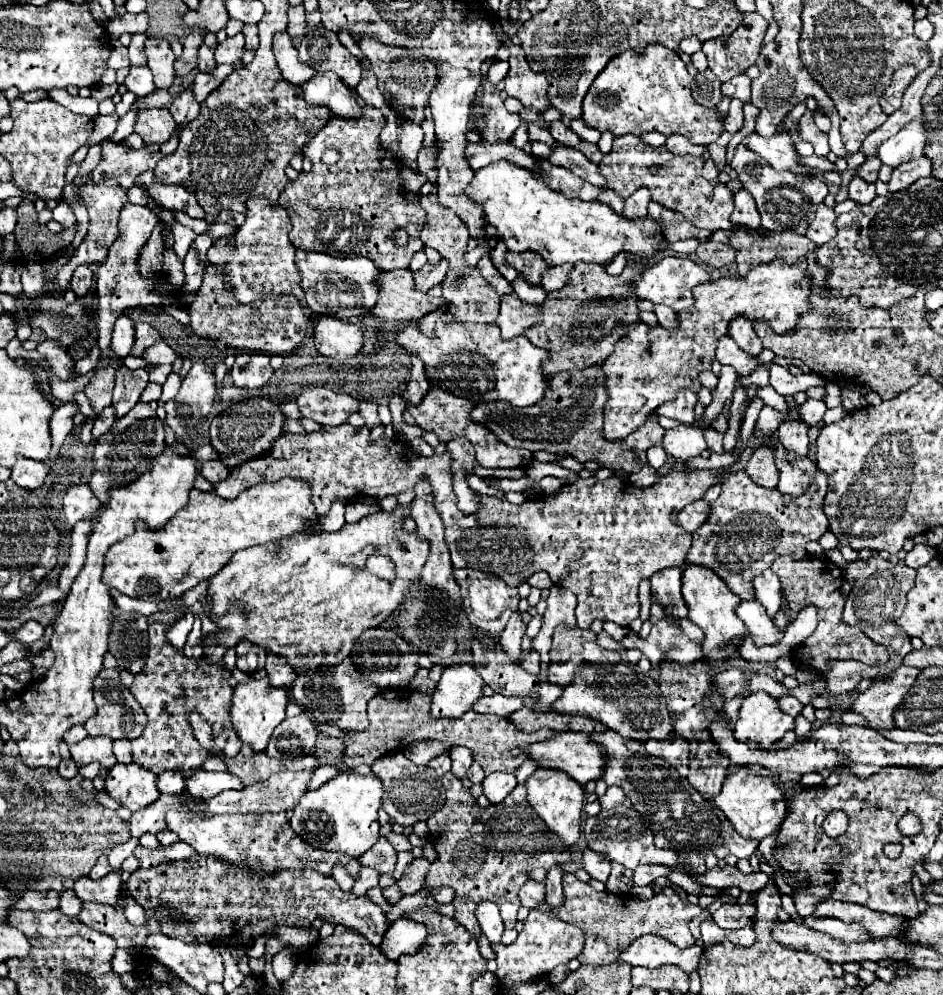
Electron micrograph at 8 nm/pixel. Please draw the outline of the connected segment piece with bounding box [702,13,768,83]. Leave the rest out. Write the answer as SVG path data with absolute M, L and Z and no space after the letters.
M746 13L742 25L730 37L716 37L704 41L702 51L708 57L710 71L724 83L734 75L744 73L754 65L762 39L766 35L768 21L758 13Z

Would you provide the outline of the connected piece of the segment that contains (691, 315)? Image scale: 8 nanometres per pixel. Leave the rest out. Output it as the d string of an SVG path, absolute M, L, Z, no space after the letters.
M802 257L798 263L788 265L782 259L774 259L764 265L756 265L750 269L744 277L720 277L716 281L708 281L704 285L698 285L694 289L694 305L677 313L679 325L676 329L664 329L660 325L656 327L644 327L636 325L628 329L628 333L616 341L614 353L602 363L602 371L606 375L606 389L608 389L608 401L604 405L604 439L616 441L624 439L630 433L634 433L650 413L654 413L662 403L674 401L678 389L692 389L696 395L700 393L700 379L698 375L706 369L710 369L714 357L716 357L716 343L720 337L730 335L728 325L734 317L746 317L750 321L768 321L770 327L776 333L788 333L796 329L798 317L810 311L810 275L808 275L808 263L806 257Z

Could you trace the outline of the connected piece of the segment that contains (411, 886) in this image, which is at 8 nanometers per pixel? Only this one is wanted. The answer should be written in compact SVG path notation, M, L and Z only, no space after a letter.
M424 857L413 859L406 867L402 879L396 882L402 893L412 895L422 889L431 863Z

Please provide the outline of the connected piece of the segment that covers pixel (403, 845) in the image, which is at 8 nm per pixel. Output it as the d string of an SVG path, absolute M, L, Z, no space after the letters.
M382 825L380 833L382 833L382 837L386 837L386 839L392 843L392 847L394 847L396 851L410 851L412 849L408 837L394 833L394 831L392 831L392 825Z

